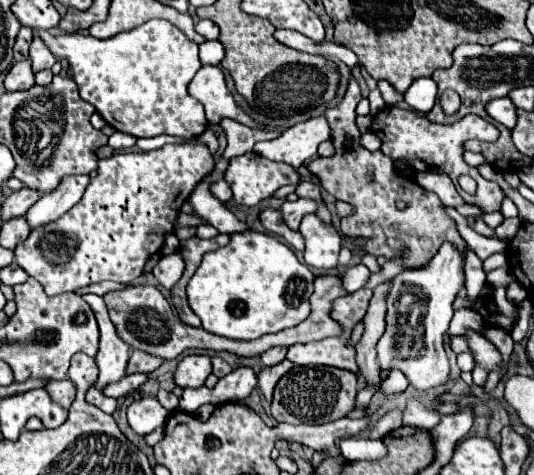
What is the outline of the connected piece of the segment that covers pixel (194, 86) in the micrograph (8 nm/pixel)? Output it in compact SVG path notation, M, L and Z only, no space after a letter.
M202 65L198 69L198 73L194 75L194 79L190 81L188 93L204 105L206 119L210 123L218 123L222 117L230 117L248 127L260 127L244 111L238 109L238 105L234 103L234 97L230 95L230 91L226 87L220 67Z

